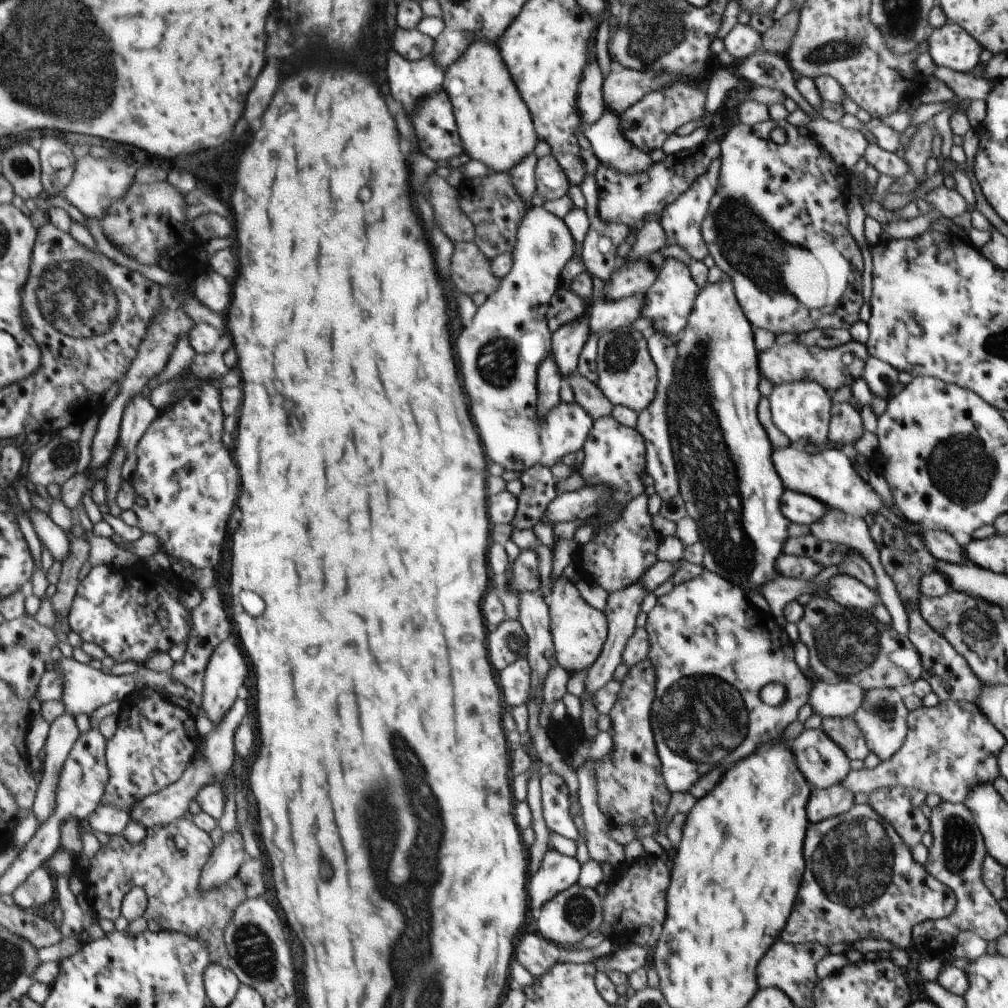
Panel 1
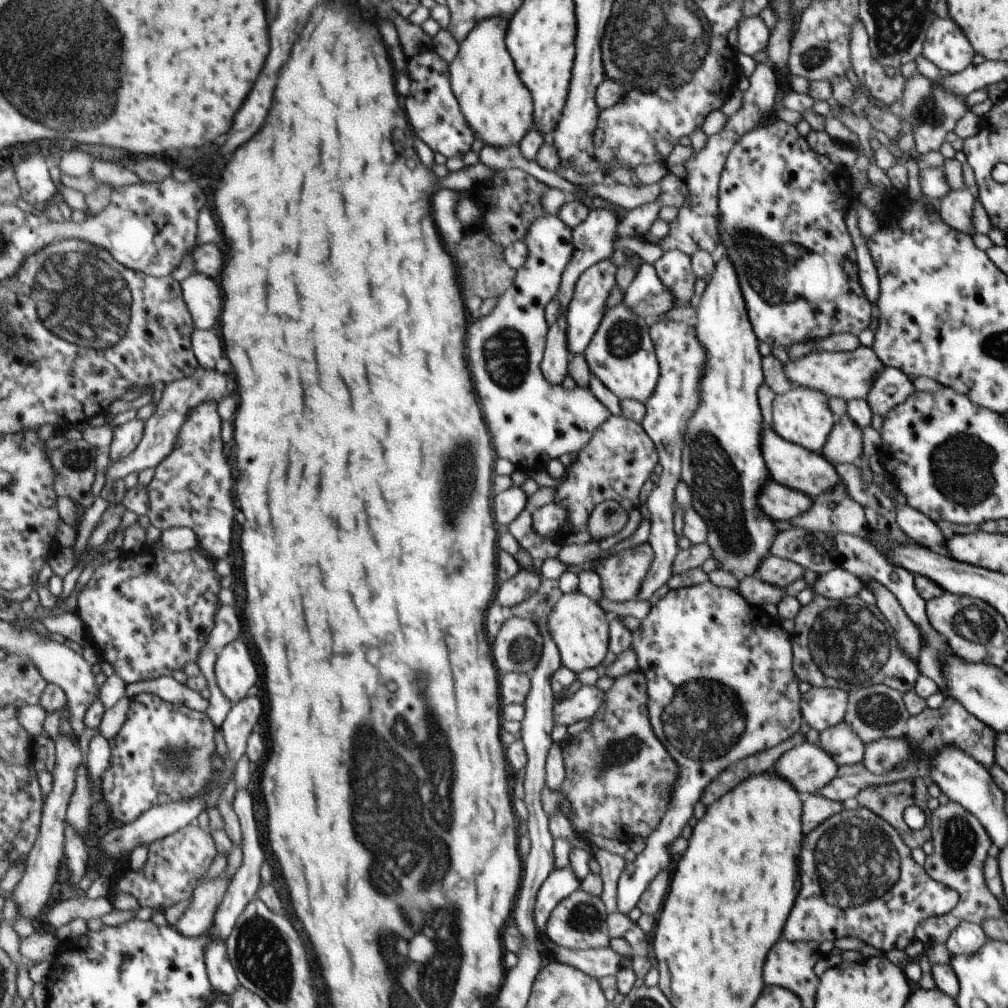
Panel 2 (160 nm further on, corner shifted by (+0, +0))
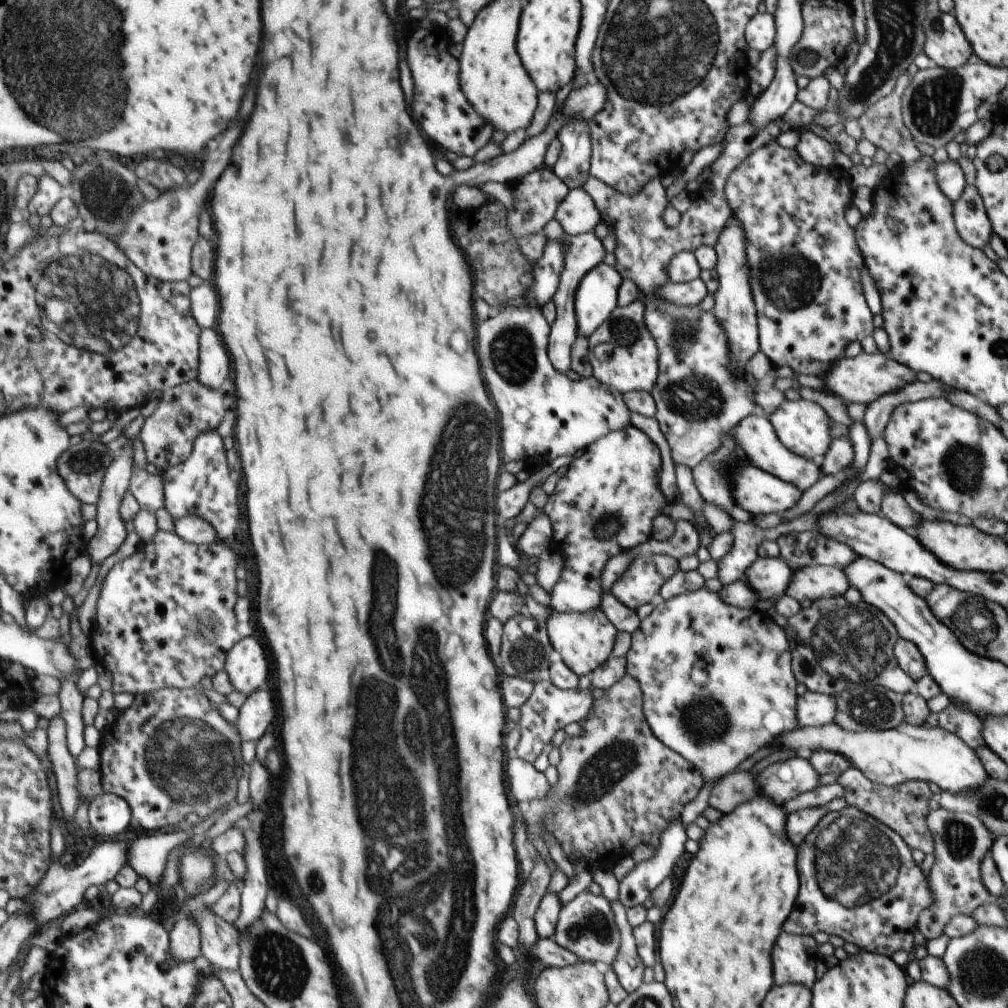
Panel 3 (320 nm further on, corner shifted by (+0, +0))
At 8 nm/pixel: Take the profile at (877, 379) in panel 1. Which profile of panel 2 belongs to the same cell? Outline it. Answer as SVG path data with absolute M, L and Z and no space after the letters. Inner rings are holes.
M885 367L874 381L866 398L870 411L882 418L890 408L901 404L914 390L907 375L893 367Z

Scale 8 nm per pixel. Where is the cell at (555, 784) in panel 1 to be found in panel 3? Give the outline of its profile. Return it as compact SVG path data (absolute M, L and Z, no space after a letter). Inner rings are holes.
M513 757L508 764L509 788L513 798L521 802L542 799L549 791L542 772L537 771L532 762L521 757Z

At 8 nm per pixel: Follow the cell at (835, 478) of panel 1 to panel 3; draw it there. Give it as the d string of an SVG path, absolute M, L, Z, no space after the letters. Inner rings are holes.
M753 412L748 415L747 418L736 424L733 431L737 435L737 446L741 448L746 460L749 462L752 460L752 465L758 469L763 469L781 480L796 485L801 492L820 479L822 470L818 461L808 461L793 453L776 435L771 422L767 422L767 418L763 418L761 414Z

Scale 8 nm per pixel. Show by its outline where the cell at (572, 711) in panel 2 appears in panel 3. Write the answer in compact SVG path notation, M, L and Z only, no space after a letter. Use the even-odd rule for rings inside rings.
M549 679L535 682L533 694L530 699L521 707L520 720L517 723L520 727L521 738L516 747L519 757L529 762L535 762L537 756L543 750L543 746L550 743L554 731L563 728L570 722L579 722L584 719L593 704L591 692L587 689L558 689L551 684Z

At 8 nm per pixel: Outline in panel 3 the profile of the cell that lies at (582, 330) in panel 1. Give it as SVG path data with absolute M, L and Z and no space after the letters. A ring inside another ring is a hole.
M602 261L588 270L574 292L577 335L588 338L611 316L623 277Z

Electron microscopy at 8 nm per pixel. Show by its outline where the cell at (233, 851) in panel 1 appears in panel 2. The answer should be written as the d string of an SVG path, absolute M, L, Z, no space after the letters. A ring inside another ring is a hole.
M224 872L210 881L203 881L194 892L191 904L173 925L177 932L189 938L204 935L214 926L216 912L229 888Z

